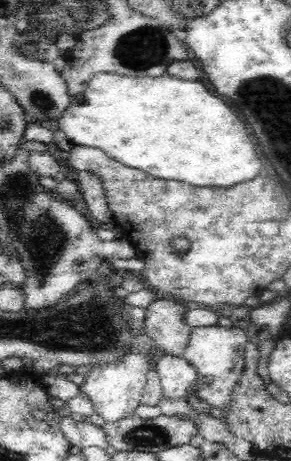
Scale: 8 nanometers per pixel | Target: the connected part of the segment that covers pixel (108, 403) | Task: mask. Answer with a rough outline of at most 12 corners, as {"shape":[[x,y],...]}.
{"shape":[[146,356],[94,366],[80,387],[105,421],[140,404]]}

